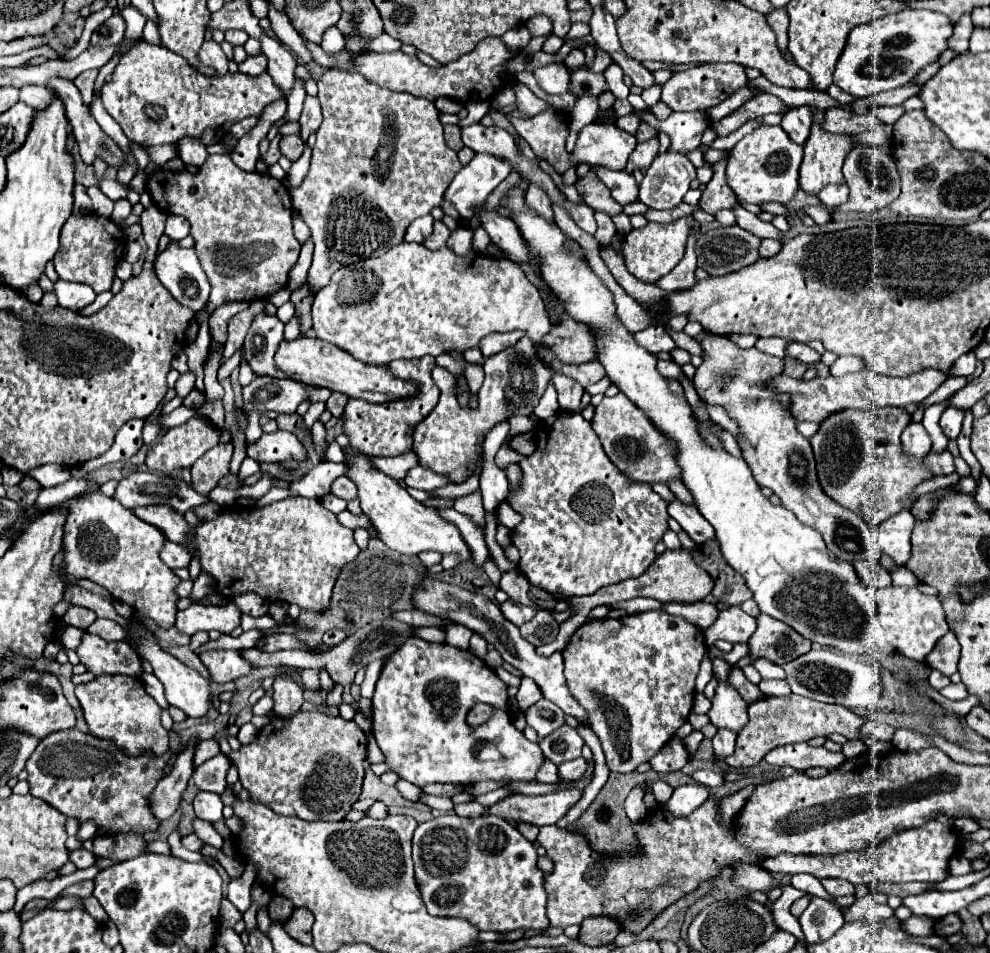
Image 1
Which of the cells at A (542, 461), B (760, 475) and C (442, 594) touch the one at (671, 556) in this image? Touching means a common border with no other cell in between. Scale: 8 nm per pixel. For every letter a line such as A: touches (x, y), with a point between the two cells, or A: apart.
A: touches (611, 584)
B: apart
C: touches (545, 656)

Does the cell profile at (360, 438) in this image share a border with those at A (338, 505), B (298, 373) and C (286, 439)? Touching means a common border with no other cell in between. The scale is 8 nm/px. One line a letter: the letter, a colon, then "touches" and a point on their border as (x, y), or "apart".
A: apart
B: touches (390, 400)
C: apart

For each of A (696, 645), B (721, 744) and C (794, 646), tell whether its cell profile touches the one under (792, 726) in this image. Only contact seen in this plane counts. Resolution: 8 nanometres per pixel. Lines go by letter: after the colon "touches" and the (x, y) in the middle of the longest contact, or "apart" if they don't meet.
A: apart
B: touches (734, 748)
C: apart

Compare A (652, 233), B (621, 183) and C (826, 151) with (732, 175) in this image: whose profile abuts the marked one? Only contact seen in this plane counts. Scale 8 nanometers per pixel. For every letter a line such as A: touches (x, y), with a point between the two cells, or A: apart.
A: apart
B: apart
C: touches (800, 164)

